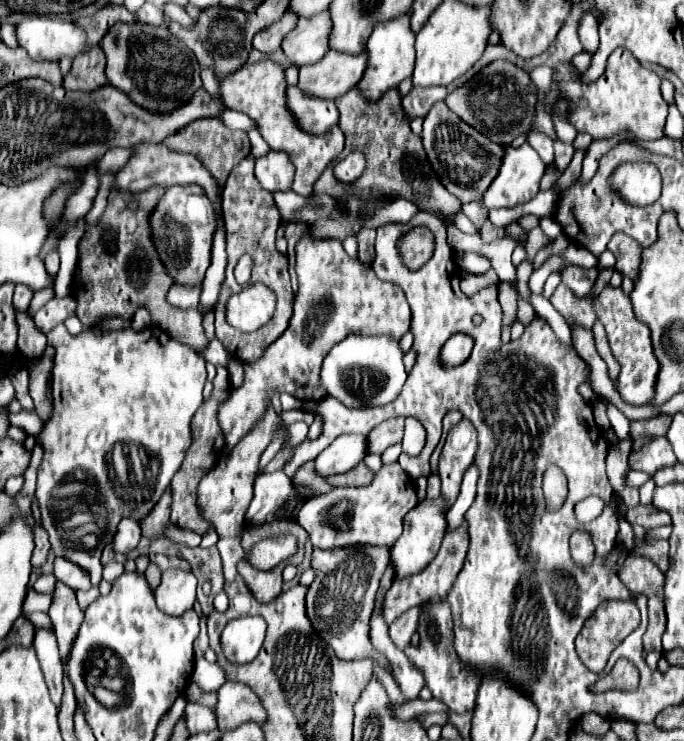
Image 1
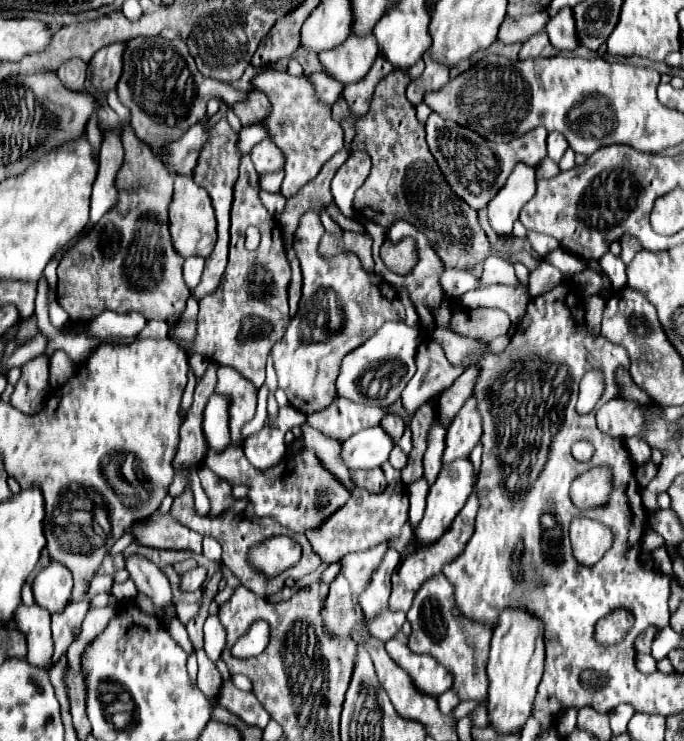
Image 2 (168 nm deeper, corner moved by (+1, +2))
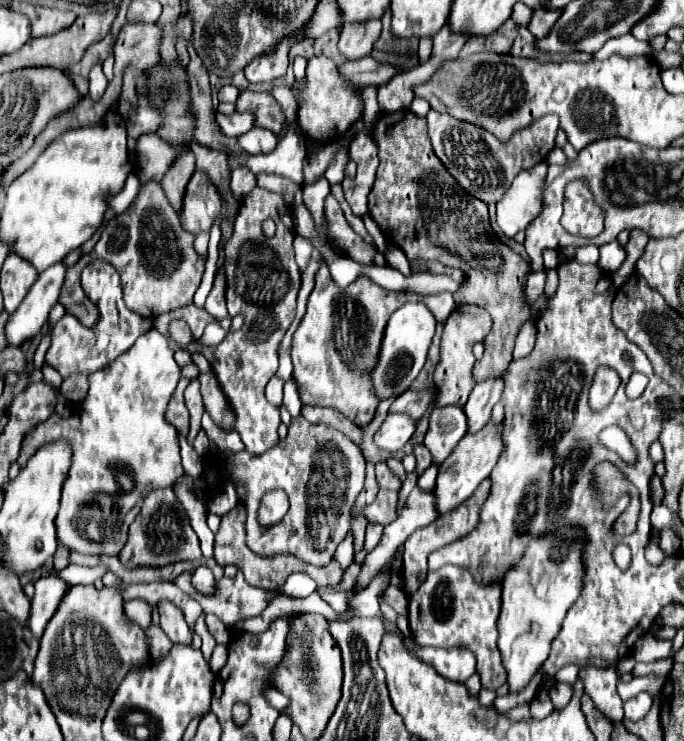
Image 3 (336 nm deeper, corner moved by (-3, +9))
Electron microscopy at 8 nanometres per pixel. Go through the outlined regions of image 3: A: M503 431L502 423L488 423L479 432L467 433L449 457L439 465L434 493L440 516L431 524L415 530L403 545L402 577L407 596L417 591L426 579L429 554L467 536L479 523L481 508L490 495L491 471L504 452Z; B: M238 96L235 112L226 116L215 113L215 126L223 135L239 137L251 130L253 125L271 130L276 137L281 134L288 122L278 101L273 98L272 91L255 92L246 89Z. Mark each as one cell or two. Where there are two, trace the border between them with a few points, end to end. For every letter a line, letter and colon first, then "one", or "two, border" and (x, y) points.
A: two, border (489, 477), (466, 500), (440, 514)
B: two, border (236, 111), (250, 109), (255, 116), (254, 124)

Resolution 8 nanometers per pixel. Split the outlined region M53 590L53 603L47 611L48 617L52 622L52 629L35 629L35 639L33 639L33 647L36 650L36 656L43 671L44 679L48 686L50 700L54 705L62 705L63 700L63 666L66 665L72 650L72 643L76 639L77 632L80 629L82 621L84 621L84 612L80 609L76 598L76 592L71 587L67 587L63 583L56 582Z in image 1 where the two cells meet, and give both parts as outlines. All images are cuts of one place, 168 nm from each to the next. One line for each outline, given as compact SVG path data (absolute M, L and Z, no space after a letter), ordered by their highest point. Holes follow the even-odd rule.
M56 582L53 590L53 603L47 611L52 622L62 665L66 665L72 650L72 643L84 621L84 612L80 609L76 592L63 583Z
M43 628L35 629L33 647L36 650L36 656L48 686L50 700L60 708L63 700L64 668L60 660L57 637L55 637L54 631Z

